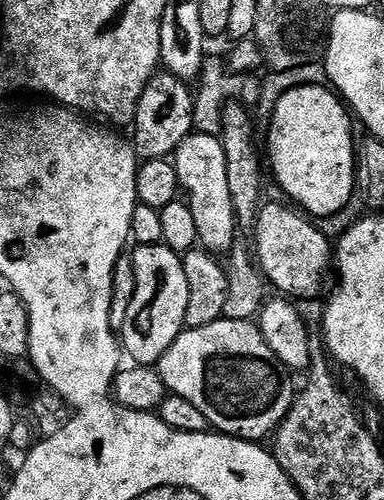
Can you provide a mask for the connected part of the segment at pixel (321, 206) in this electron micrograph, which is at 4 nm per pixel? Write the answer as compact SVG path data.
M297 86L287 91L269 122L268 165L273 165L273 174L288 201L298 202L293 204L314 219L339 213L355 195L354 123L345 102L332 89L326 89Z

